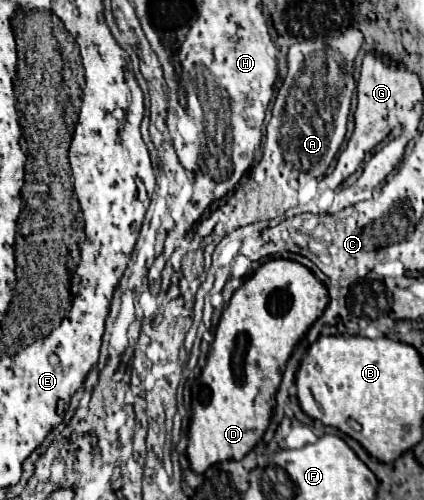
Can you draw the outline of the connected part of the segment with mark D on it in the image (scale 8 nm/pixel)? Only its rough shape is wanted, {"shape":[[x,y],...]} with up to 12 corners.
{"shape":[[290,259],[232,295],[192,387],[204,473],[264,437],[328,289]]}

